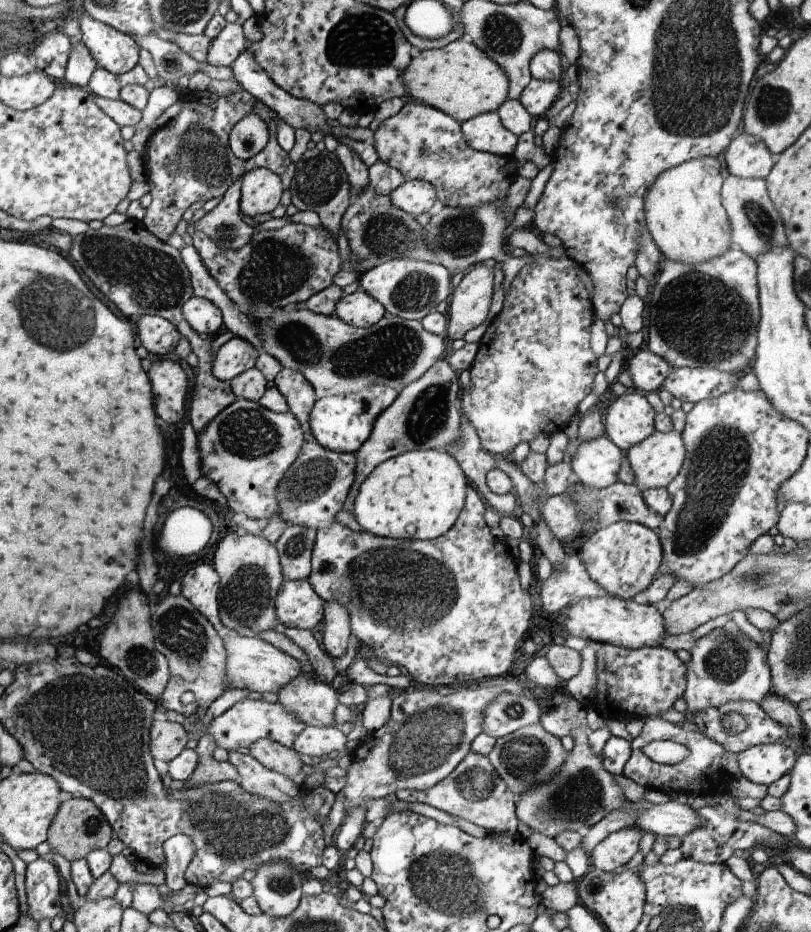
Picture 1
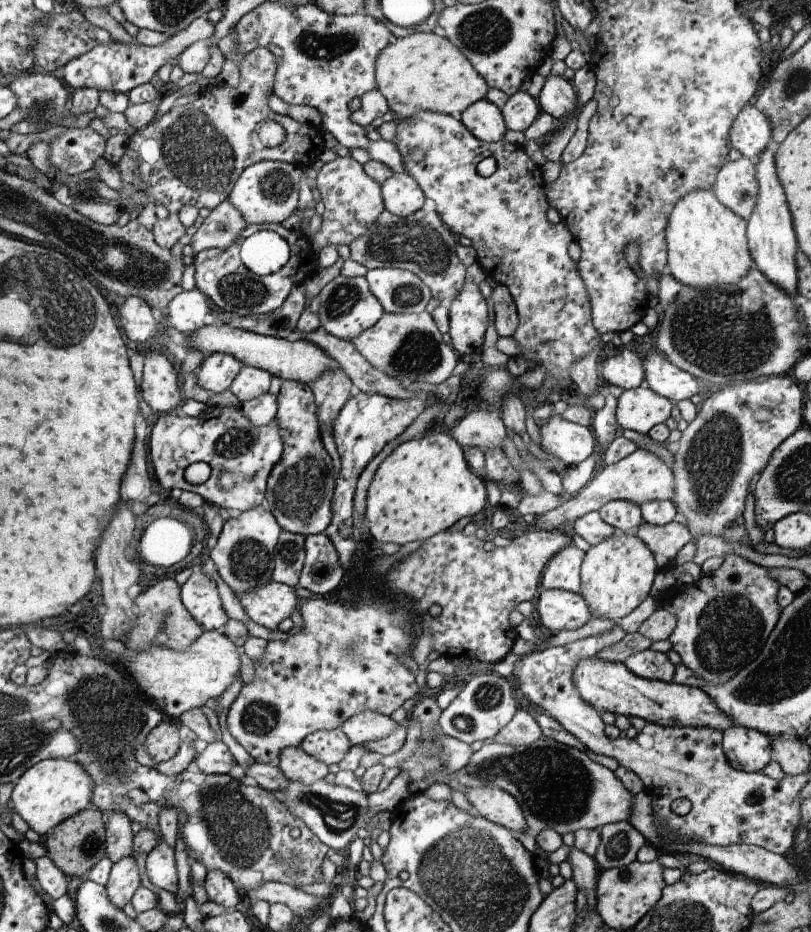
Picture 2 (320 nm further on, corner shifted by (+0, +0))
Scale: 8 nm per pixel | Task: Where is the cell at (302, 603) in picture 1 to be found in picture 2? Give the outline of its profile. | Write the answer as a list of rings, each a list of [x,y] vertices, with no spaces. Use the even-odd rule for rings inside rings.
[[[270,581],[251,593],[237,594],[237,597],[250,619],[270,630],[278,629],[283,620],[296,614],[296,591],[283,583]]]

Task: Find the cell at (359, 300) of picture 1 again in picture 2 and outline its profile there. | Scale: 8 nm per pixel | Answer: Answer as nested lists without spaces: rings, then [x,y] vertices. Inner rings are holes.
[[[339,275],[319,293],[320,309],[317,316],[321,327],[341,340],[348,341],[359,337],[364,330],[372,329],[386,313],[382,304],[372,295],[370,284],[365,277],[345,278]]]

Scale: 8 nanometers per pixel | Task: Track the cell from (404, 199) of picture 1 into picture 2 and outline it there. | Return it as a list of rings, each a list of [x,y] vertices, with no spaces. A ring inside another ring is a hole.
[[[394,173],[381,185],[385,210],[391,214],[408,217],[420,211],[426,196],[416,180],[408,173]]]

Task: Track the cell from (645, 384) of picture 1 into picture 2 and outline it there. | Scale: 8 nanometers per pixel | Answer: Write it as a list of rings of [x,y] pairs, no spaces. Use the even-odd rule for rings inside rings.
[[[623,350],[618,356],[610,356],[602,364],[602,378],[610,385],[623,389],[634,389],[644,383],[644,364],[642,358],[630,350]]]

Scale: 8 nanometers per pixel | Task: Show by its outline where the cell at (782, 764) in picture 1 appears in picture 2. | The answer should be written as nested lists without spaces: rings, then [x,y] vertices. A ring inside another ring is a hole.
[[[735,725],[724,729],[722,747],[735,770],[762,773],[772,762],[772,738],[755,729]]]

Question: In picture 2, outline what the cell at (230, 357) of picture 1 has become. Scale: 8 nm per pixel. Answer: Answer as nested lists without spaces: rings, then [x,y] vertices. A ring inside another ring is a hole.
[[[222,352],[210,354],[196,372],[196,383],[208,392],[224,392],[239,377],[243,366],[235,355]]]

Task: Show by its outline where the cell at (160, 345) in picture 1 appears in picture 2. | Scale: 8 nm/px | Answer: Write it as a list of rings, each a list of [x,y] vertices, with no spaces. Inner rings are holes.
[[[128,296],[118,308],[118,318],[120,318],[120,326],[124,326],[124,333],[131,343],[146,342],[157,332],[152,309],[143,298]]]

